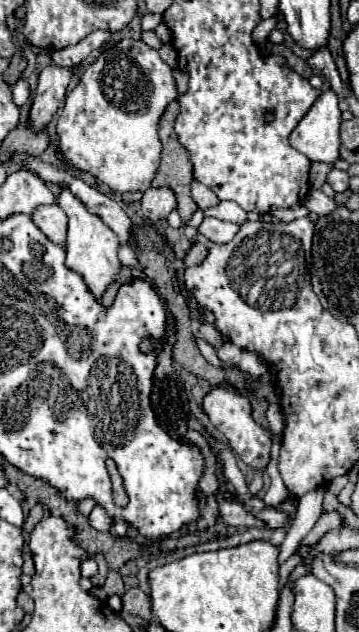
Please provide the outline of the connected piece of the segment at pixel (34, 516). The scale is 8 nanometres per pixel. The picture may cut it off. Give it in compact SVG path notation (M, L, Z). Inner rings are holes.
M33 506L31 508L31 512L29 512L29 516L25 518L25 524L23 524L23 536L27 538L29 536L29 532L33 530L33 526L43 518L43 514L45 514L45 506Z

